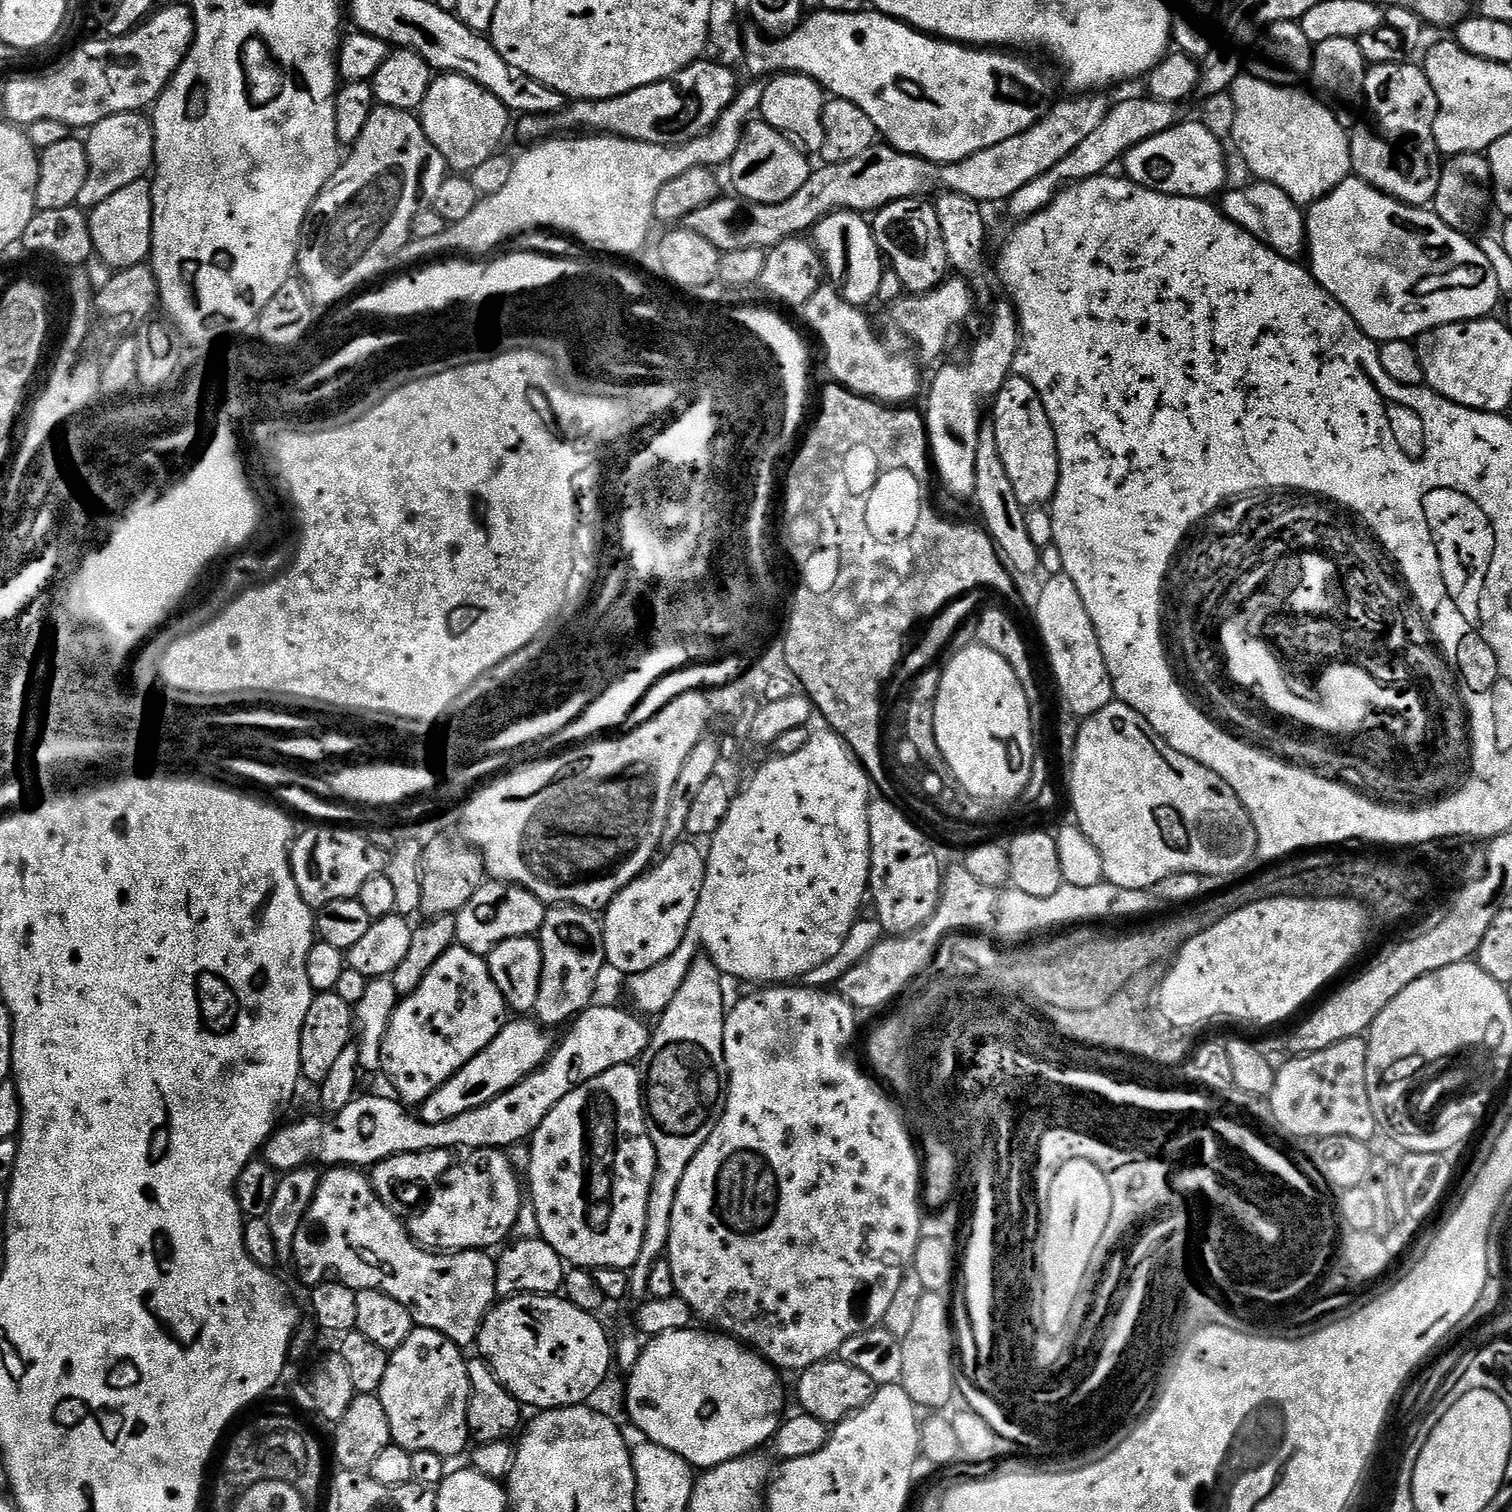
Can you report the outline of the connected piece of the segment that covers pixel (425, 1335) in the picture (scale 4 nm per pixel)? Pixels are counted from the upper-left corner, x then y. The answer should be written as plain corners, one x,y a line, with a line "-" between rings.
413,1327
410,1338
389,1355
386,1378
382,1378
378,1395
390,1422
393,1444
411,1453
430,1450
430,1454
445,1458
469,1447
468,1403
472,1387
468,1360
462,1349
438,1330

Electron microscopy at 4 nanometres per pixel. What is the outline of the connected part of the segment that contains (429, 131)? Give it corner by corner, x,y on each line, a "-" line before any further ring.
446,72
433,79
430,90
426,90
426,98
419,106
418,119
434,150
442,154
445,165
456,174
471,174
486,162
486,158
497,155
504,135
510,132
507,106
498,102
490,90
456,72

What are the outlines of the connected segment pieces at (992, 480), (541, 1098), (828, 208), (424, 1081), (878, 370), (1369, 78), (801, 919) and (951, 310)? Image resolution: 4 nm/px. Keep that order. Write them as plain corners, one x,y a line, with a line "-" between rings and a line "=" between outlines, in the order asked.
990,422
980,425
978,438
978,458
974,458
974,490
972,496
980,507
983,527
986,529
1005,561
1017,573
1036,572
1040,567
1040,549
1030,542
1030,533
1026,531
1025,509
1018,502
1018,494
1014,494
1014,486
1006,475
1006,466
1002,462
1002,454
998,454
996,431
=
591,1006
585,1009
572,1020
572,1033
561,1044
559,1041
553,1047
551,1056
536,1072
531,1072
522,1083
506,1090
486,1106
470,1110
458,1118
428,1124
419,1115
412,1113
411,1116
408,1113
411,1111
391,1095
360,1094
350,1102
350,1106
329,1115
329,1120
320,1121
316,1116
308,1116
285,1128
284,1125
277,1127
262,1149
262,1158
277,1172
287,1174
298,1168
309,1167
316,1162
312,1160
321,1160
324,1166
355,1166
360,1170
368,1170
391,1156
426,1150
511,1150
531,1141
538,1126
542,1126
546,1114
550,1114
550,1110
554,1110
554,1106
558,1106
566,1094
598,1078
598,1074
614,1070
614,1066
636,1064
643,1057
650,1041
650,1028
639,1020
639,1015
636,1016
620,1008
=
1107,95
1072,98
1076,100
1058,105
1053,112
1045,111
1040,121
1030,126
1030,130
1014,134
1014,138
1006,138
1006,142
998,142
998,146
990,146
990,150
982,150
957,164
932,164
917,156
907,156
887,143
878,142
866,150
866,154
850,158
850,162
821,163
820,168
810,174
806,186
802,186
802,190
796,191
791,198
786,198
786,202
763,204
728,194
725,200
717,198
691,212
682,226
706,238
710,246
723,254
755,248
770,250
784,240
811,233
819,220
835,212
872,214
887,204
924,198
929,195
927,192
935,193
940,189
962,194
984,206
995,200
1006,202
1015,192
1022,190
1026,182
1034,182
1034,178
1046,174
1046,170
1054,170
1054,166
1058,166
1058,162
1062,162
1074,146
1079,146
1084,139
1090,138
1090,134
1094,134
1094,130
1098,130
1110,107
1110,100
1104,96
=
454,946
430,968
430,974
423,979
422,986
403,997
392,1011
392,1021
388,1024
388,1033
380,1051
380,1067
392,1083
391,1091
405,1105
423,1104
441,1086
450,1082
462,1066
470,1063
477,1054
486,1050
486,1046
490,1046
490,1042
494,1042
494,1038
498,1038
509,1016
508,1003
502,998
502,990
498,990
498,982
494,982
494,974
490,974
487,959
=
821,286
802,305
802,312
805,322
816,331
824,347
824,360
828,363
828,372
835,383
885,406
907,405
912,402
908,400
919,394
920,372
916,369
917,361
912,361
908,356
895,356
890,349
883,348
872,333
867,311
847,304
835,287
=
1405,62
1402,64
1373,64
1368,69
1364,79
1364,96
1368,100
1368,112
1372,117
1365,124
1360,124
1350,132
1352,145
1350,154
1352,155
1352,171
1358,177
1349,178
1338,185
1329,196
1323,196
1318,202
1310,205
1306,212
1306,260
1310,265
1310,271
1321,288
1325,288
1344,307
1346,314
1354,318
1354,322
1368,335
1368,337
1377,342
1386,340
1410,340
1415,341
1416,337
1428,332
1438,326
1447,324
1462,324
1465,320
1483,320
1491,317
1496,308
1496,303
1502,300
1502,293
1498,286
1498,274
1494,274
1494,266
1490,266
1490,258
1482,254
1479,243
1475,239
1467,240
1465,233
1458,229
1452,229
1436,216
1436,213
1427,208
1411,208
1408,204
1426,204
1431,205
1438,190
1440,173
1442,167
1441,157
1436,151
1436,139
1434,138
1434,122
1440,107
1438,98
1434,94
1434,86
1430,86
1428,76
1419,63
1411,64
=
823,730
809,735
806,746
798,750
798,754
776,756
769,764
761,766
752,776
750,790
733,795
732,805
718,826
716,835
711,837
709,848
706,848
706,882
702,886
702,894
698,898
698,906
694,910
694,918
690,929
691,935
701,944
703,951
712,957
725,977
733,976
736,980
753,980
756,986
780,986
785,982
796,982
799,976
808,976
815,968
828,964
844,948
852,927
856,924
856,915
860,907
866,904
869,895
868,879
870,878
870,822
868,821
868,805
873,799
874,785
860,761
848,751
842,737
831,730
=
948,278
932,292
912,294
901,299
900,303
891,305
890,312
896,319
897,326
916,343
921,356
919,359
923,361
922,359
936,360
947,350
952,331
959,324
967,322
972,308
974,309
974,293
969,281
963,278

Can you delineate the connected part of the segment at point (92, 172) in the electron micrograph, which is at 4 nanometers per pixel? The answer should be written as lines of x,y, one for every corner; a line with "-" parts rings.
138,112
114,114
110,118
102,118
86,132
88,145
88,169
86,183
78,194
75,206
83,210
96,208
110,194
118,194
130,182
138,182
149,175
154,164
156,147
152,133
152,121
147,115

